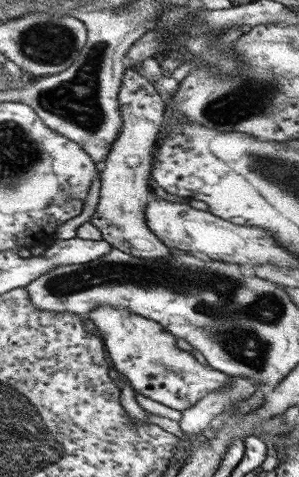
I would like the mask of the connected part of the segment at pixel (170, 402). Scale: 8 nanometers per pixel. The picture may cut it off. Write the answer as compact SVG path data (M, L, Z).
M97 306L89 310L83 318L95 325L95 333L100 335L105 356L117 373L129 380L135 394L144 395L169 409L184 411L197 403L205 394L217 391L230 383L230 377L202 365L193 356L175 346L176 337L165 328L131 311L109 306Z

